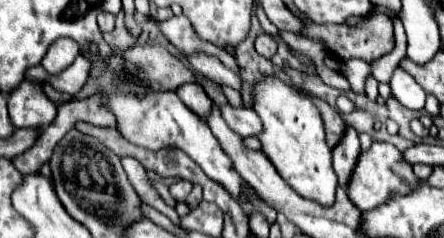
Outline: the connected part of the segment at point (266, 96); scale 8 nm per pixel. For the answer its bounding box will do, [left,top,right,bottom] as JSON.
[252,76,338,206]

